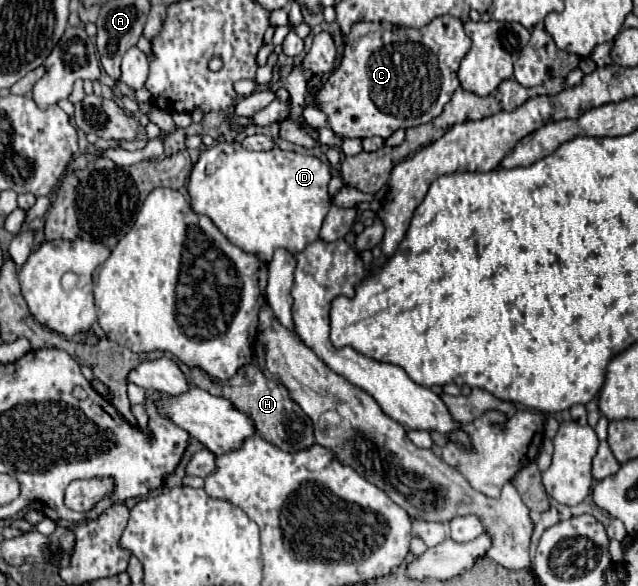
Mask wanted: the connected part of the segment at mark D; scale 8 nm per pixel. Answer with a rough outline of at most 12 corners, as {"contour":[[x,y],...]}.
{"contour":[[205,149],[187,189],[269,263],[319,239],[331,169],[293,151]]}

